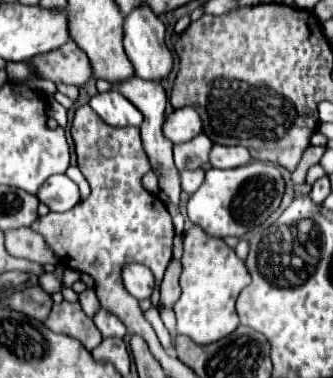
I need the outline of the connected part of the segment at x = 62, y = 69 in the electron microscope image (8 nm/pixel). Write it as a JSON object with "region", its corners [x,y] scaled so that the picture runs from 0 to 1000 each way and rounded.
{"region":[[[201,108],[177,130],[117,146],[87,161],[99,188],[135,209],[177,209],[207,225],[249,225],[273,198],[273,172],[261,146],[219,114]]]}

